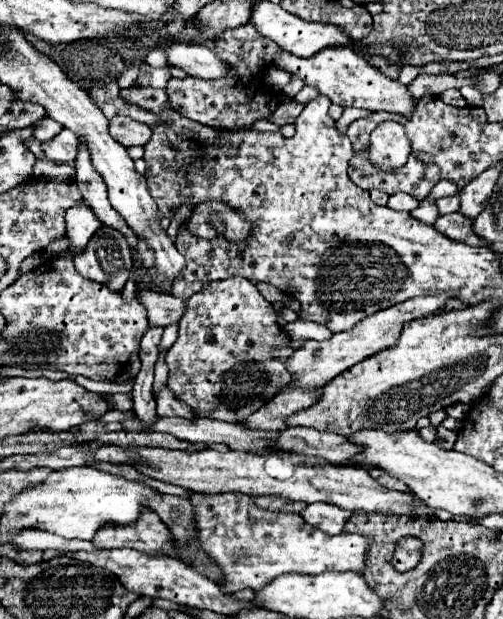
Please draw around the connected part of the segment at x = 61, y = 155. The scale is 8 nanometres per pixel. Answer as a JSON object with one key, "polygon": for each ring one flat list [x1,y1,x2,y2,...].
{"polygon":[[63,129,59,135,55,135,51,141,41,143,45,157,49,157,55,163,73,163,75,155,77,155,77,147,79,141,75,137,75,133,71,133,69,129]]}

